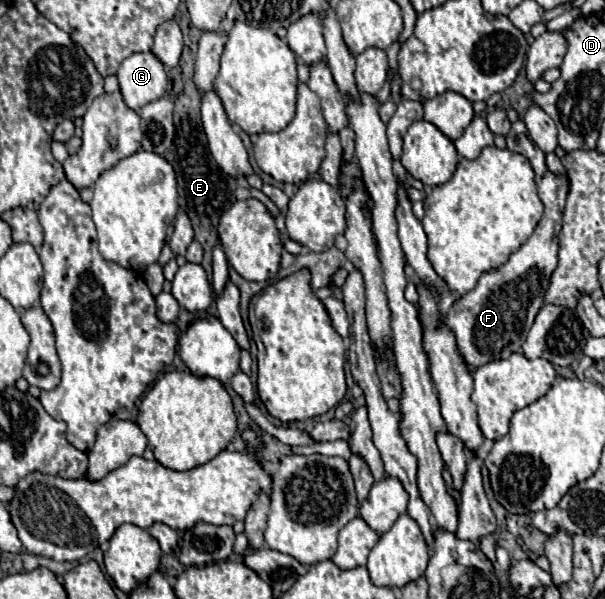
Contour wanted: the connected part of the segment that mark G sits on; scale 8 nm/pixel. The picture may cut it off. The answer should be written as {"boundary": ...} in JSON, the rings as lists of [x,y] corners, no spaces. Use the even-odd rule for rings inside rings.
{"boundary":[[[134,52],[120,64],[116,76],[124,102],[132,110],[140,110],[144,104],[162,98],[168,88],[166,68],[152,52]]]}

